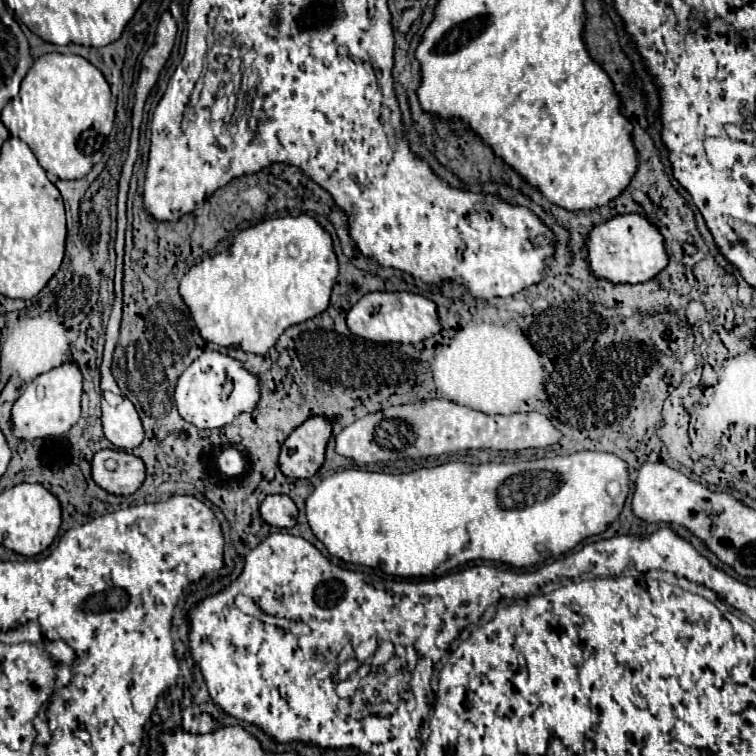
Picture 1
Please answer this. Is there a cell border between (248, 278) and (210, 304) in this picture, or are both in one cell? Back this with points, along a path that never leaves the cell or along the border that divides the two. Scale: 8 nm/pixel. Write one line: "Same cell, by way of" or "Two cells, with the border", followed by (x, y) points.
Same cell, by way of (233, 297)

